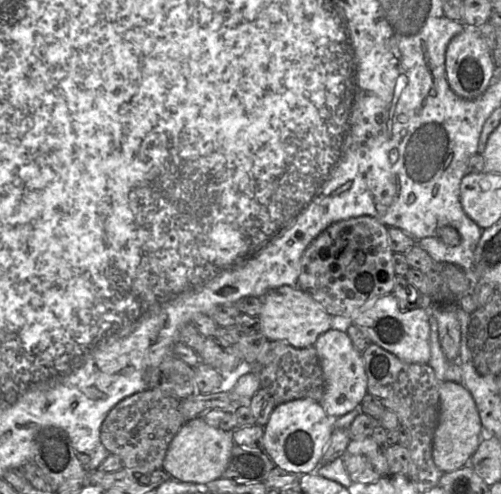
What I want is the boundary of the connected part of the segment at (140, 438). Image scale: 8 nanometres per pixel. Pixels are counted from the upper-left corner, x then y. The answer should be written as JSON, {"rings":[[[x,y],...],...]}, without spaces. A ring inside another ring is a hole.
{"rings":[[[153,389],[124,398],[109,411],[101,425],[102,444],[121,459],[124,468],[140,472],[162,468],[170,442],[186,422],[180,403],[181,400]]]}

